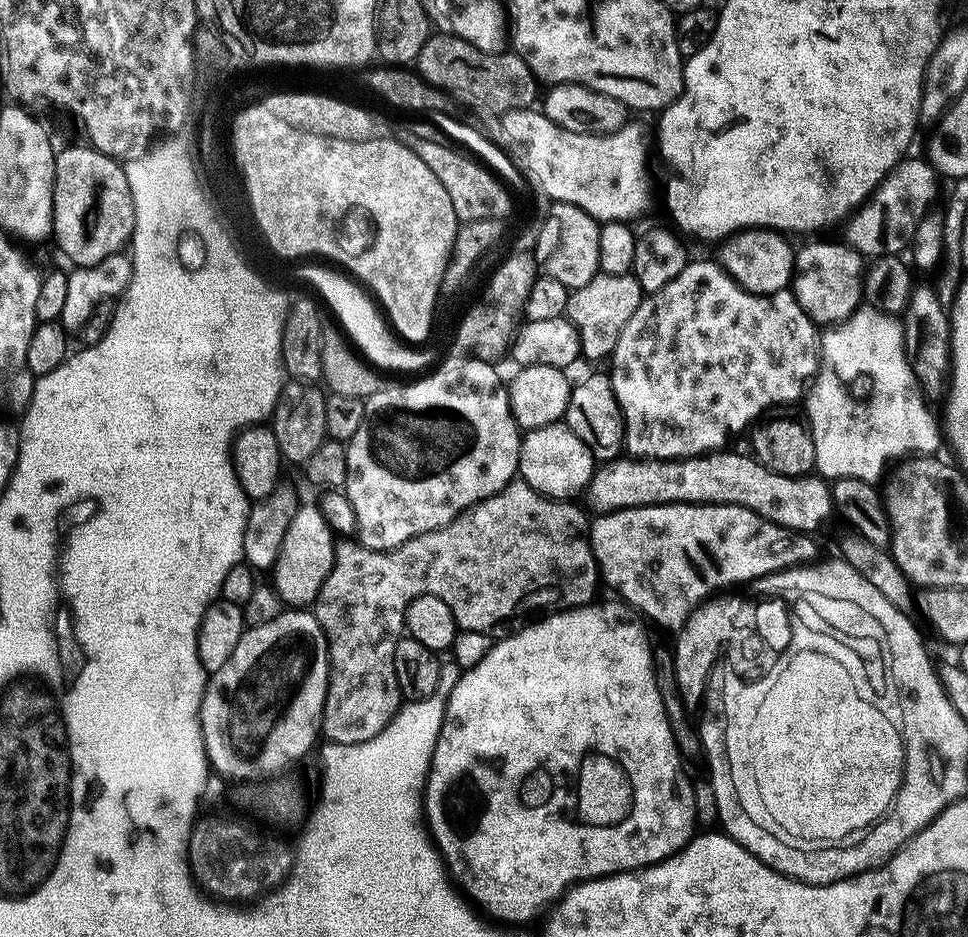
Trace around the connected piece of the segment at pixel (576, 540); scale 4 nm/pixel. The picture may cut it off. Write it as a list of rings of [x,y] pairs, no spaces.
[[[519,478],[510,481],[498,494],[478,501],[473,508],[468,508],[465,512],[459,512],[446,526],[442,526],[438,530],[430,530],[426,534],[418,534],[418,538],[410,538],[410,542],[406,542],[397,548],[391,548],[389,552],[379,552],[373,548],[368,548],[352,538],[341,539],[336,546],[330,574],[326,574],[326,582],[322,582],[322,590],[314,605],[316,621],[320,623],[320,628],[328,643],[328,693],[324,703],[324,717],[320,723],[323,739],[333,744],[361,744],[366,742],[378,735],[391,722],[394,714],[402,706],[398,678],[394,674],[394,666],[390,663],[390,657],[394,654],[396,643],[405,635],[406,610],[410,606],[410,602],[414,602],[414,598],[434,594],[438,598],[442,598],[446,602],[446,606],[450,606],[450,610],[456,619],[457,629],[465,632],[477,632],[478,634],[492,634],[495,633],[494,630],[499,624],[513,623],[512,625],[515,625],[517,622],[527,621],[531,616],[539,618],[549,610],[555,609],[557,605],[561,609],[565,609],[580,608],[584,604],[593,603],[597,599],[596,584],[599,585],[600,583],[600,569],[596,567],[596,559],[592,553],[589,517],[584,517],[583,510],[576,505],[576,502],[552,500],[549,496],[543,496],[541,492],[534,490],[525,480]]]

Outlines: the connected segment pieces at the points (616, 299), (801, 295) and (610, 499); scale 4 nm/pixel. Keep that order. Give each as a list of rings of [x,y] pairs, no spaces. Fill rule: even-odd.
[[[602,271],[597,272],[594,278],[590,278],[586,286],[569,291],[566,315],[569,322],[578,330],[580,355],[585,361],[587,359],[607,361],[611,357],[614,346],[618,346],[618,338],[626,322],[634,318],[634,310],[638,310],[640,301],[645,295],[635,276],[606,274]]]
[[[820,240],[817,244],[808,244],[796,254],[796,270],[792,274],[790,290],[796,295],[796,301],[806,310],[806,314],[818,326],[835,326],[851,319],[864,300],[865,257],[847,243],[831,244],[828,240]]]
[[[721,450],[718,452],[706,452],[702,456],[688,456],[684,460],[638,460],[635,458],[617,458],[601,463],[596,471],[592,473],[592,483],[588,485],[587,495],[592,495],[594,503],[600,507],[601,513],[617,512],[623,508],[645,508],[646,506],[654,506],[655,504],[733,504],[734,506],[742,506],[749,508],[754,514],[758,514],[762,518],[766,518],[770,522],[774,522],[778,526],[787,528],[793,532],[803,532],[805,534],[815,533],[815,528],[820,528],[828,520],[828,515],[833,515],[834,507],[832,505],[832,490],[827,479],[821,478],[816,474],[807,476],[783,476],[782,474],[774,474],[770,470],[766,470],[766,466],[762,466],[757,462],[756,457],[751,454],[743,456],[740,452],[728,452],[729,450]]]

